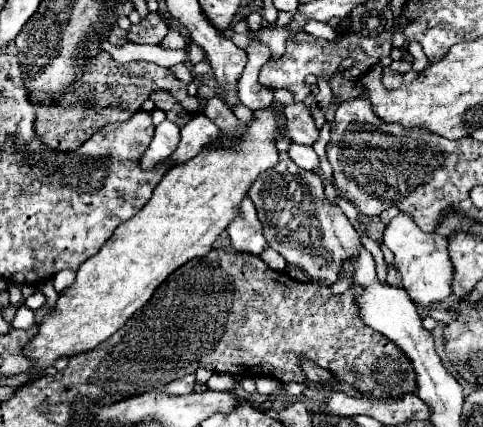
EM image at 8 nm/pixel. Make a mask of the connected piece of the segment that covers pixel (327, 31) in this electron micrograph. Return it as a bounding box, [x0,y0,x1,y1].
[304,20,338,40]

